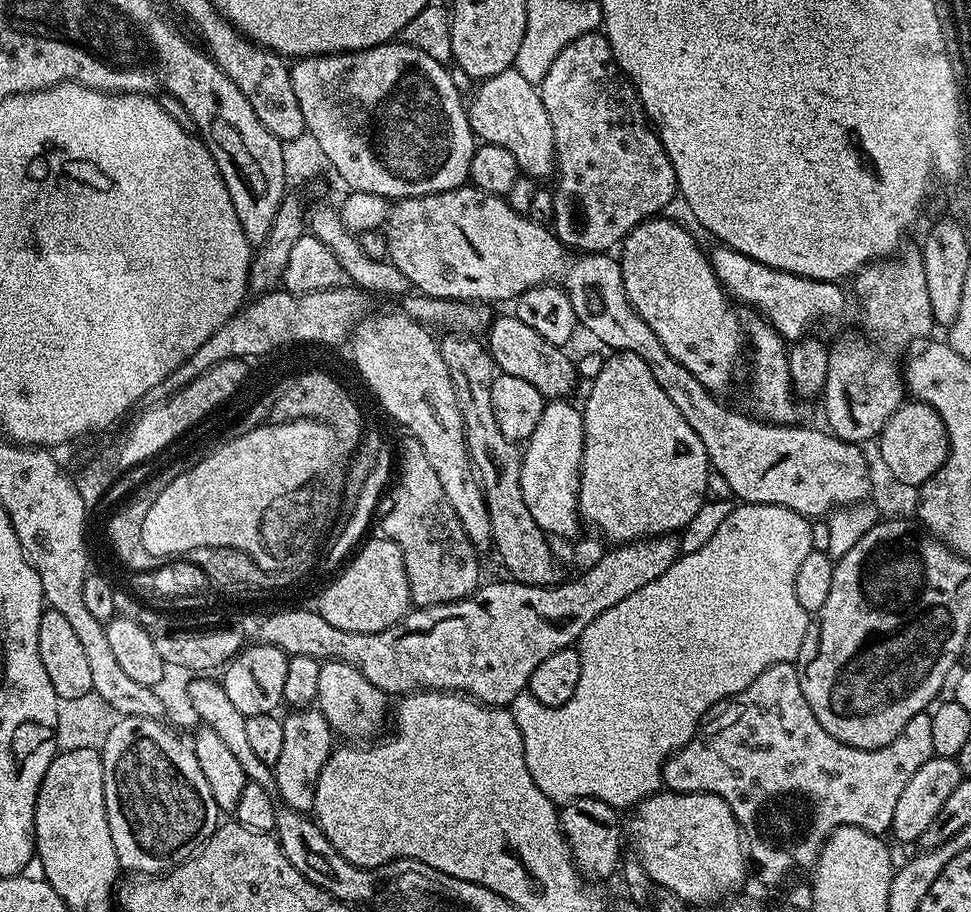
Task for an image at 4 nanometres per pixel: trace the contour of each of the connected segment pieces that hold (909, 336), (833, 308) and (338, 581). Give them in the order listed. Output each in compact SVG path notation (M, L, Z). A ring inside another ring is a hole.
M919 247L906 248L895 258L873 260L854 277L856 300L864 311L864 324L868 327L868 336L872 340L866 341L865 344L860 340L844 340L841 344L832 344L829 351L829 369L822 391L824 416L828 419L826 428L832 435L848 444L863 445L864 440L875 441L886 426L886 422L890 422L892 415L900 409L901 404L905 403L906 385L902 360L899 360L898 356L904 351L907 353L909 351L907 348L915 340L927 341L931 337L928 335L931 334L932 328L934 329L930 293L926 287L924 257Z
M716 246L716 249L711 249L710 259L714 274L719 278L725 289L728 289L731 293L733 291L739 294L744 301L751 302L752 305L756 306L761 311L759 313L763 316L763 319L767 320L777 334L784 337L785 341L796 342L805 334L811 333L815 324L820 324L823 320L832 320L835 316L840 316L844 312L844 292L840 289L839 283L830 280L808 280L804 276L795 276L789 272L766 266L738 250L723 246Z
M365 539L355 549L351 559L328 580L333 579L320 596L318 610L322 618L330 622L330 626L358 634L370 634L394 626L413 607L402 550L398 550L393 540L379 539Z

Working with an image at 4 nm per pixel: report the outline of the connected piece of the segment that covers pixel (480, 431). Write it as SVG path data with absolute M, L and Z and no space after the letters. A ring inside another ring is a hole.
M447 333L439 341L440 353L454 382L455 397L462 412L464 433L472 468L480 482L486 498L486 510L490 510L492 523L492 544L504 563L509 577L523 584L551 586L565 579L565 565L552 553L548 533L542 531L530 514L522 498L523 455L519 445L504 436L492 407L492 382L496 367L487 347L475 337Z

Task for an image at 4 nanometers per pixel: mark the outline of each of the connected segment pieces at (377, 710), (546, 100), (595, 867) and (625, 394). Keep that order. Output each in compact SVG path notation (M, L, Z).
M326 660L321 663L318 670L318 694L315 707L320 709L328 725L339 735L341 732L344 736L357 736L360 739L357 741L360 742L375 737L384 724L384 715L387 712L389 715L388 700L386 693L378 686L374 686L374 682L366 679L361 672L354 670L354 666L341 660Z
M603 31L587 32L578 38L574 38L574 42L570 42L570 46L566 46L566 50L562 50L562 54L558 54L558 58L554 58L554 66L550 66L546 78L538 87L542 98L542 106L546 106L546 114L550 114L550 126L554 126L554 142L556 143L556 170L554 173L556 184L554 183L554 191L552 193L554 198L554 218L550 227L563 244L573 250L612 250L608 249L612 247L615 249L623 241L624 237L637 228L642 221L659 217L663 213L660 211L672 199L674 201L677 199L678 189L676 187L674 166L662 146L659 135L650 127L650 121L644 114L644 108L640 104L636 88L616 64L616 59L610 50L608 40L604 37Z
M578 798L571 800L559 809L560 828L564 831L564 841L572 851L572 858L581 876L592 882L608 880L612 871L619 869L622 864L620 858L620 840L622 844L622 816L615 808L598 798Z
M612 352L605 359L602 370L590 382L592 388L588 392L588 401L582 404L584 413L584 453L582 454L582 466L580 467L580 515L585 525L593 524L606 539L612 540L613 545L629 544L631 540L647 540L649 536L666 536L676 534L687 526L694 514L698 513L708 496L708 474L710 465L706 446L702 446L702 438L690 430L690 422L678 414L678 406L666 398L666 390L658 386L654 374L650 374L650 366L638 358L638 354L629 352Z

